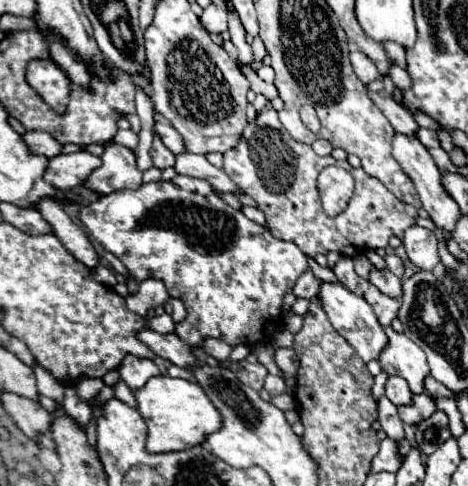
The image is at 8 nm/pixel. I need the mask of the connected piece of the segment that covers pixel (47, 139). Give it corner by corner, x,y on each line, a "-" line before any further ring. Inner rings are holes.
25,132
21,134
21,138
23,142
27,142
31,154
43,154
47,158
61,154
61,144
47,132

